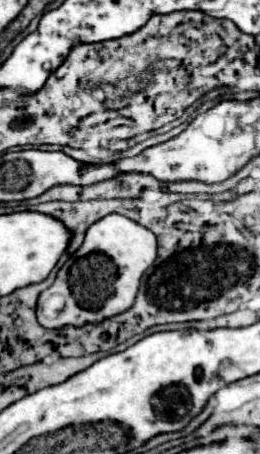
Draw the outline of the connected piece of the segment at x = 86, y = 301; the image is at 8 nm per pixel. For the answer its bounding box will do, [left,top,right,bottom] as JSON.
[36,213,156,329]

